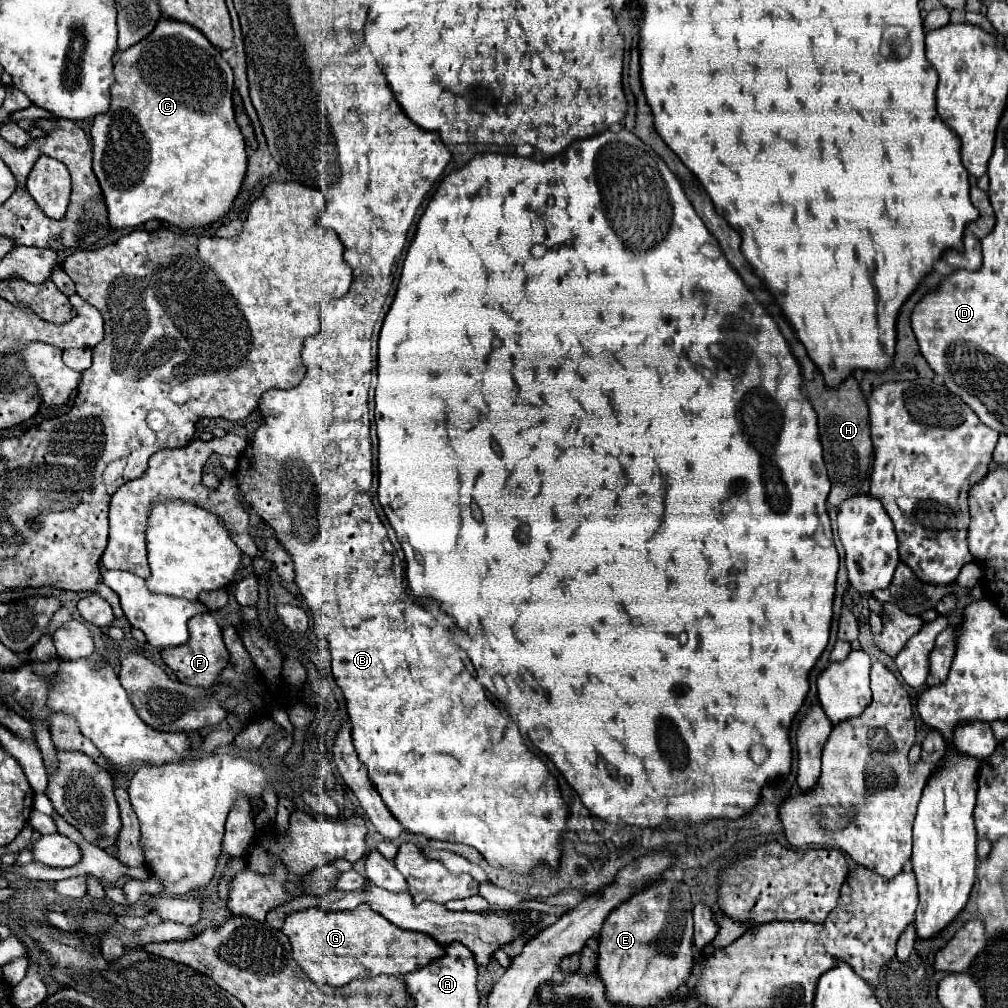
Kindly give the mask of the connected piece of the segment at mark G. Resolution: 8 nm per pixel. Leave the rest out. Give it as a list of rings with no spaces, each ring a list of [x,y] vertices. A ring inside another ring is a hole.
[[[367,904],[355,910],[327,912],[307,908],[285,918],[283,934],[289,936],[293,958],[301,970],[315,982],[345,986],[355,978],[373,978],[379,974],[409,974],[443,956],[443,948],[425,934],[399,930]]]

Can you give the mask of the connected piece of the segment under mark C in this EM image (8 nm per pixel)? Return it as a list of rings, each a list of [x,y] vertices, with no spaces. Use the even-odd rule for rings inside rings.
[[[161,18],[161,22],[147,36],[147,40],[115,56],[115,84],[111,86],[111,106],[105,114],[95,116],[95,122],[91,126],[91,140],[93,140],[93,172],[101,184],[105,204],[109,210],[109,224],[113,228],[137,228],[147,220],[165,220],[179,228],[195,228],[211,224],[231,210],[247,170],[245,140],[237,126],[233,110],[233,70],[221,58],[221,52],[195,26],[187,22],[177,22],[173,18]]]

